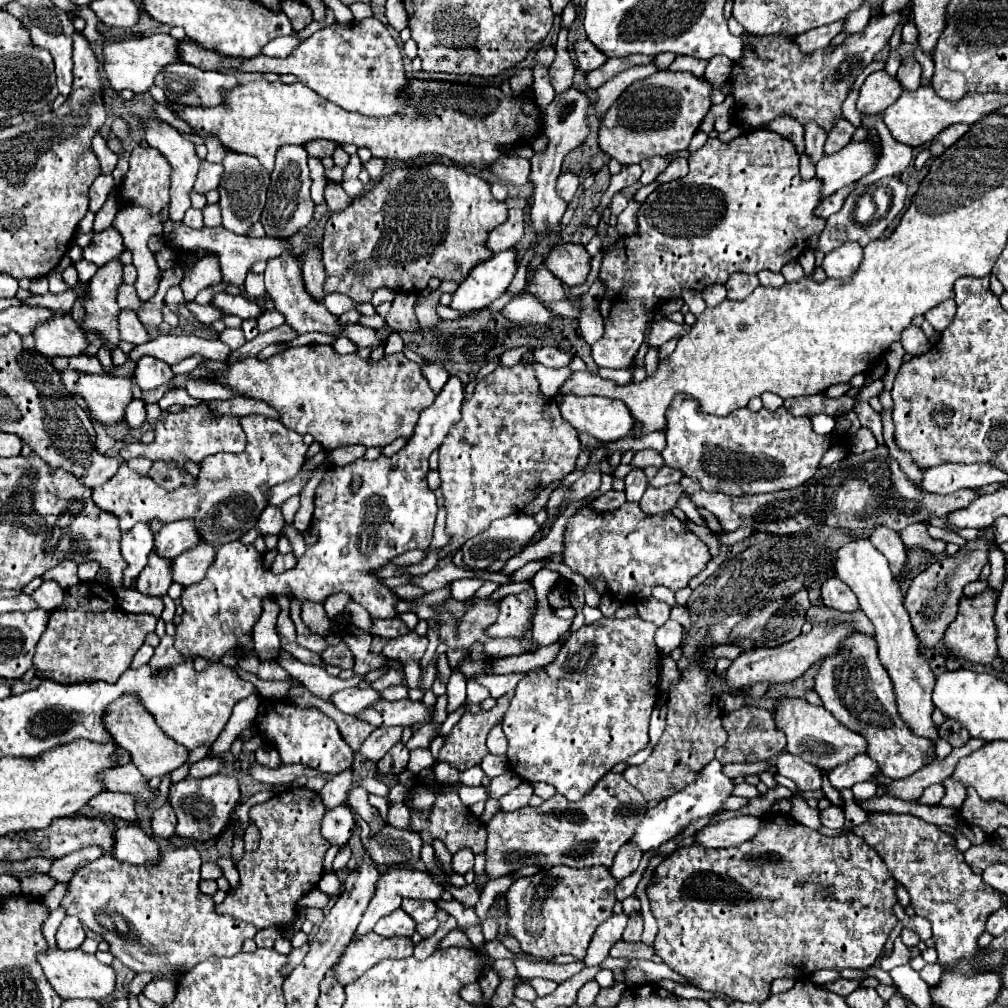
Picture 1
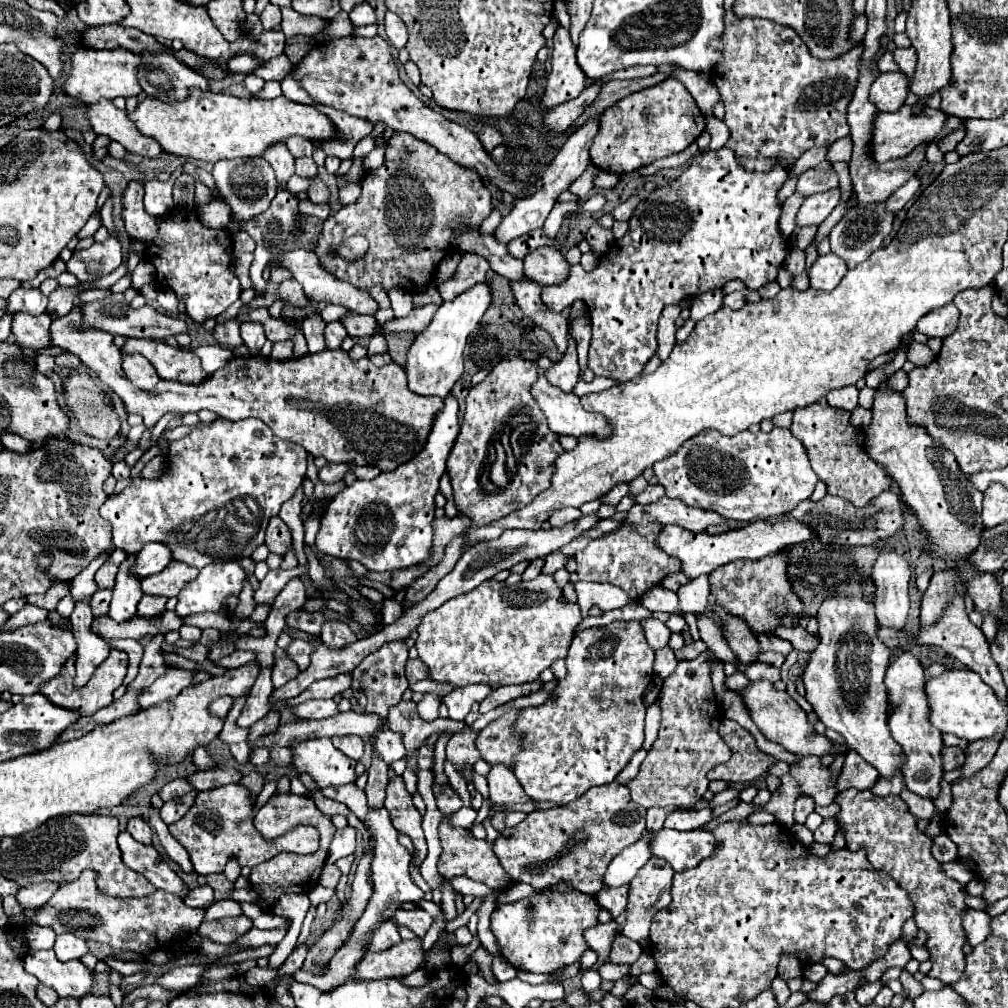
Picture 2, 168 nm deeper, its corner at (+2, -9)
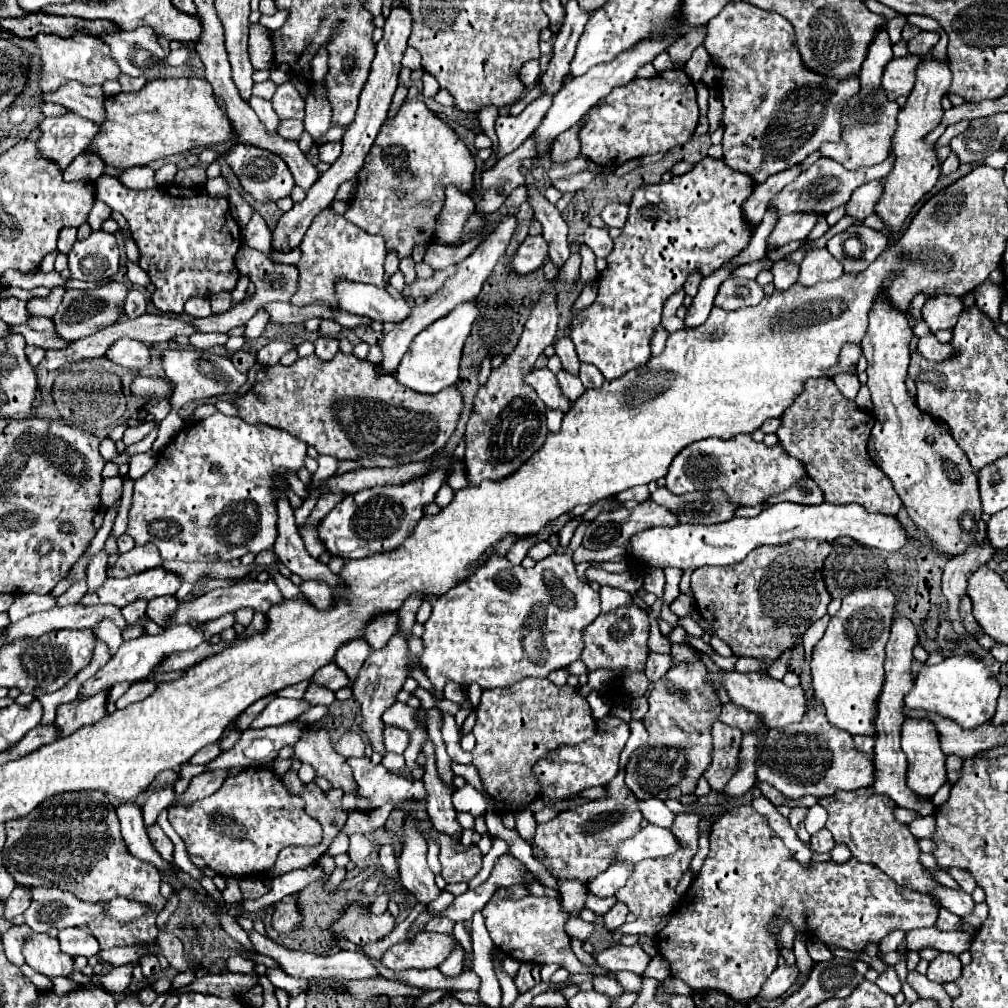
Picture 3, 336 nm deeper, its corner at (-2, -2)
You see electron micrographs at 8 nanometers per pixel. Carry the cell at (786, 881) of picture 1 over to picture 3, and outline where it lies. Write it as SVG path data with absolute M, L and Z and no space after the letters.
M732 808L720 816L710 836L710 854L704 860L702 872L696 876L684 908L676 910L662 932L656 934L658 952L670 962L672 976L686 982L692 990L722 990L734 1000L756 998L766 978L778 962L778 946L766 926L774 914L782 914L784 922L794 922L794 928L806 936L816 936L826 944L836 944L852 952L862 952L866 942L880 942L888 932L900 928L930 928L938 920L938 906L928 894L918 894L906 886L898 886L890 876L876 866L862 864L850 858L846 864L812 864L800 866L768 822L752 808Z

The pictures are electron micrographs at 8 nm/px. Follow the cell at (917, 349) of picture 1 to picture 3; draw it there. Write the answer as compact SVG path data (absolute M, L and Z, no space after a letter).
M926 334L918 340L918 352L926 358L926 360L934 360L934 362L944 362L948 358L952 358L956 354L952 344L942 344L936 340L934 334Z

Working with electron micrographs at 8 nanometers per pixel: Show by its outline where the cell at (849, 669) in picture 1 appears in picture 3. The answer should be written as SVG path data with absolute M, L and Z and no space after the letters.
M888 588L856 590L844 598L838 614L830 618L826 634L814 646L812 662L810 662L814 696L818 700L822 700L822 704L826 708L828 722L840 730L850 732L852 736L854 734L876 736L876 726L872 724L874 712L876 712L874 704L884 686L884 648L886 648L890 626L894 620L894 610L896 610L896 596L892 590L888 590Z

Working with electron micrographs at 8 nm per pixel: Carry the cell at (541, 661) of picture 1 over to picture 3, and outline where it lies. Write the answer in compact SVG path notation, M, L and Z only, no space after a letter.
M680 594L670 605L669 608L671 612L676 614L677 616L686 616L688 612L690 613L692 607L694 605L694 601L692 598L685 594Z

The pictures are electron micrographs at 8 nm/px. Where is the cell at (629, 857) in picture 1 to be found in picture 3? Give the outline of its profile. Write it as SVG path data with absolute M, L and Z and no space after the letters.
M616 902L616 906L614 906L608 914L604 914L604 930L606 930L606 932L614 932L614 930L618 930L618 928L624 924L626 914L628 914L626 904Z

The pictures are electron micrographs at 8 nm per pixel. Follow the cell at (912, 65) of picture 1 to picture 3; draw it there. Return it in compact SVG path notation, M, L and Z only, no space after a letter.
M922 30L916 38L912 38L908 42L908 50L910 50L910 54L916 54L916 56L928 56L928 52L938 42L938 38L940 38L938 32L926 32L926 30Z

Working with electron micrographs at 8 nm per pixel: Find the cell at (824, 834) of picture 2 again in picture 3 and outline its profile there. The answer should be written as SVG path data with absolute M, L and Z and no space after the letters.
M822 828L818 834L814 834L812 836L812 840L810 840L810 848L814 850L814 852L818 852L818 854L822 854L822 852L830 852L832 848L834 848L834 838L832 838L832 834L826 830L826 828Z

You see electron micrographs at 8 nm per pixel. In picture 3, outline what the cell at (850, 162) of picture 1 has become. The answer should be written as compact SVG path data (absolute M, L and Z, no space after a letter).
M784 214L778 218L774 230L766 240L766 250L780 248L794 240L806 240L810 230L814 228L818 216L816 214Z

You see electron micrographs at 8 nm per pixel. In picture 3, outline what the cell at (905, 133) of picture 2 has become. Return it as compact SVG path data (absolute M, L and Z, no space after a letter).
M862 86L854 98L848 98L846 110L842 110L842 134L838 142L828 142L818 152L822 158L840 162L846 170L858 170L862 166L874 166L888 158L890 140L896 132L896 114L900 106L884 96L882 86Z

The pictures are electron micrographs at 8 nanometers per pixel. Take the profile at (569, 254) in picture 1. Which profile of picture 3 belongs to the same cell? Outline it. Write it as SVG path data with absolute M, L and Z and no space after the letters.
M526 236L524 242L518 246L510 264L518 274L530 274L542 268L548 260L548 244L542 236Z

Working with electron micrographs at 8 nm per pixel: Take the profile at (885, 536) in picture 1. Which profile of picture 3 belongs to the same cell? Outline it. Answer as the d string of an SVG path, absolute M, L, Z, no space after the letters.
M894 618L892 630L890 630L890 640L886 644L886 680L884 680L884 690L878 700L878 716L876 716L876 746L874 746L874 766L876 766L876 782L874 782L874 792L888 794L894 802L898 802L900 808L914 810L920 818L934 814L934 804L932 800L926 800L924 796L914 794L906 786L906 756L900 748L900 730L902 722L906 720L902 708L904 708L904 696L912 688L912 676L910 676L910 664L912 664L912 648L916 646L916 630L908 618Z

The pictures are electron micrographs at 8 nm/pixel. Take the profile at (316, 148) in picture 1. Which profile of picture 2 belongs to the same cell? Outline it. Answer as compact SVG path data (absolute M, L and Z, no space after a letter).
M290 137L290 139L286 141L286 147L290 149L290 153L292 153L294 157L312 157L312 153L314 153L314 149L316 149L316 145L314 145L312 141L306 141L306 139L302 139L302 137Z

